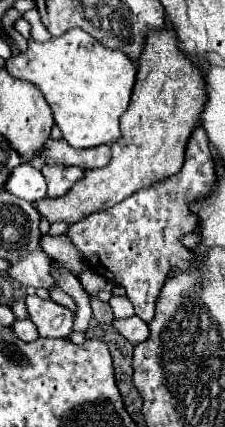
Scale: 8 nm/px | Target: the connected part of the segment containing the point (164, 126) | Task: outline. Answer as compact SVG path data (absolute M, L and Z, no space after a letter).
M166 26L162 30L150 32L138 62L130 106L120 118L122 136L112 144L110 162L102 168L86 170L82 180L78 180L78 184L74 184L64 196L44 196L36 200L34 208L38 210L40 218L48 220L50 224L74 224L92 212L108 210L134 192L162 182L164 178L174 176L174 172L180 172L186 142L200 122L204 102L206 92L200 70L178 50L178 38L174 36L174 30Z

